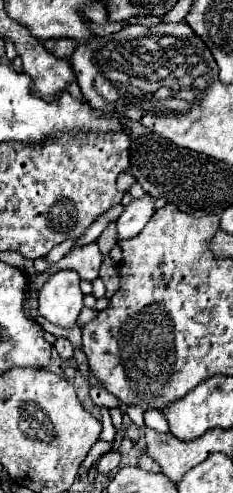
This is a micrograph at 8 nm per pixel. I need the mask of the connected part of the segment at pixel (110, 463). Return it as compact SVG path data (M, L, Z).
M109 451L109 453L105 453L105 455L99 459L99 463L97 463L97 471L99 471L101 475L109 475L109 473L119 465L119 459L121 459L119 451Z

